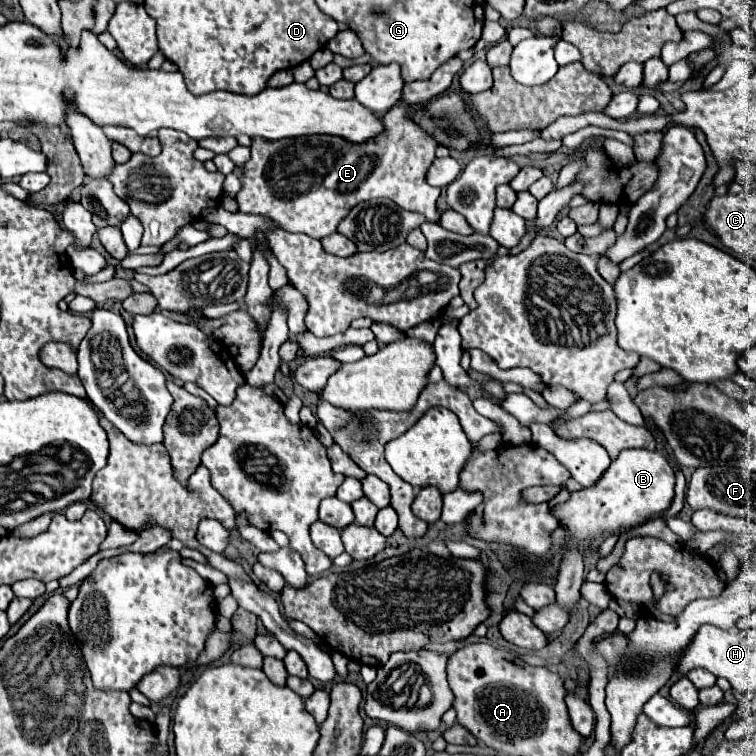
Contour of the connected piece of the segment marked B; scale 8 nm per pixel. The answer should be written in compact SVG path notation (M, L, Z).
M626 449L618 455L616 461L602 475L598 485L590 489L582 489L572 493L572 497L558 505L552 515L558 521L564 521L572 539L570 545L578 545L584 549L594 537L602 533L622 531L628 527L636 527L644 519L652 517L670 507L674 499L674 471L670 463L656 451L646 449Z

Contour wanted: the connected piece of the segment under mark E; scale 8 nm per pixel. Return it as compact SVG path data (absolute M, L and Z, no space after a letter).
M452 57L444 65L440 65L432 77L424 81L412 81L404 85L404 93L398 105L394 105L384 115L386 133L378 137L378 141L368 141L366 145L350 145L348 141L342 141L338 137L330 135L312 135L312 137L296 137L296 139L282 139L282 141L266 141L262 137L256 137L250 145L252 157L246 163L246 173L242 175L242 191L236 195L240 203L240 211L244 213L258 213L268 215L272 221L278 221L282 229L290 233L306 233L310 237L322 239L336 231L338 223L350 213L350 209L362 201L370 201L376 197L388 197L398 207L406 211L418 211L426 217L430 223L440 221L440 213L436 211L436 199L440 195L438 187L426 185L426 171L436 159L436 143L432 137L422 135L418 125L412 125L410 119L406 119L408 109L426 103L430 97L440 95L446 91L454 79L454 75L464 67L464 63L458 57Z

